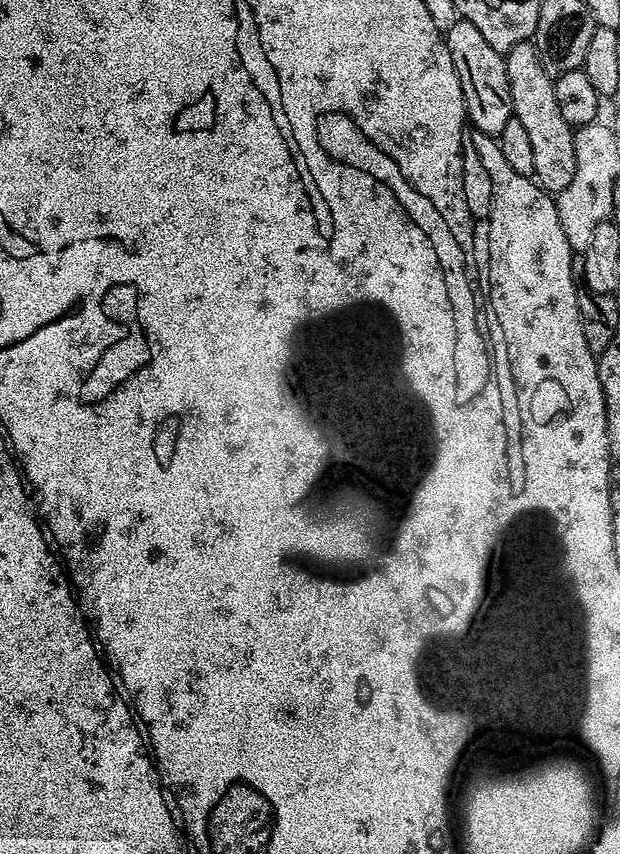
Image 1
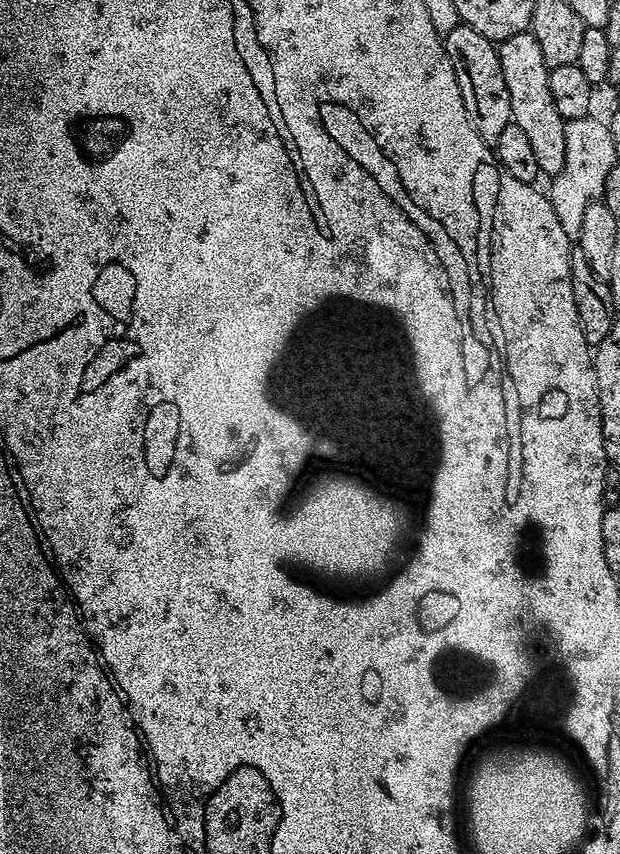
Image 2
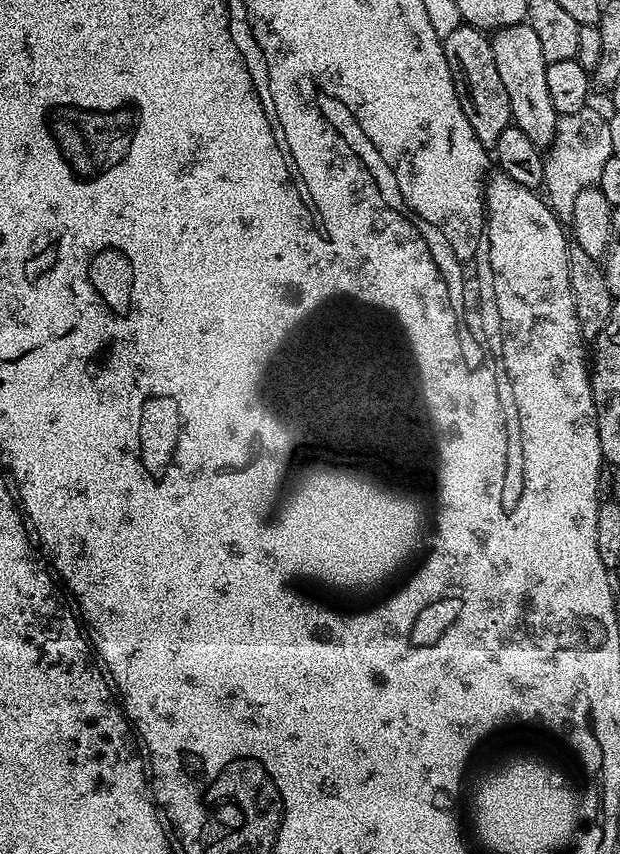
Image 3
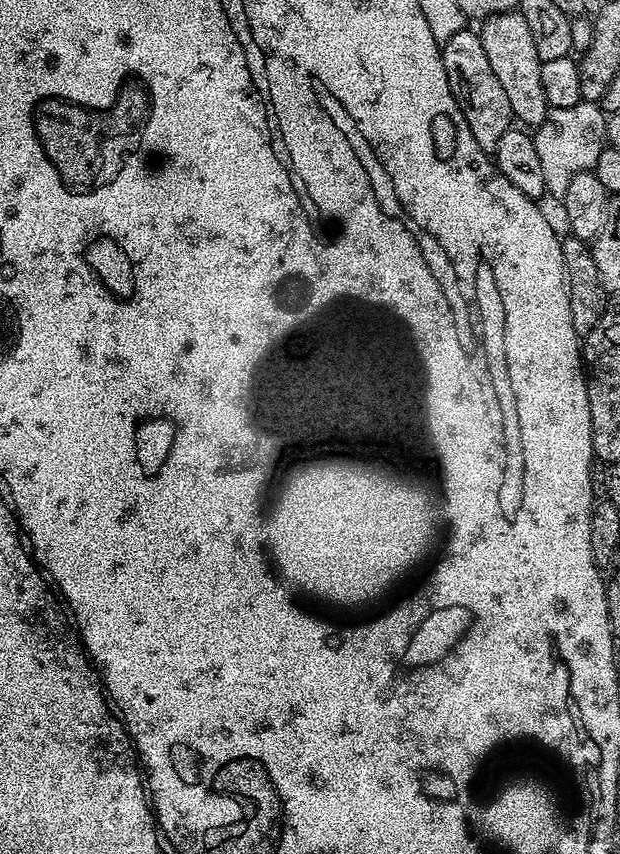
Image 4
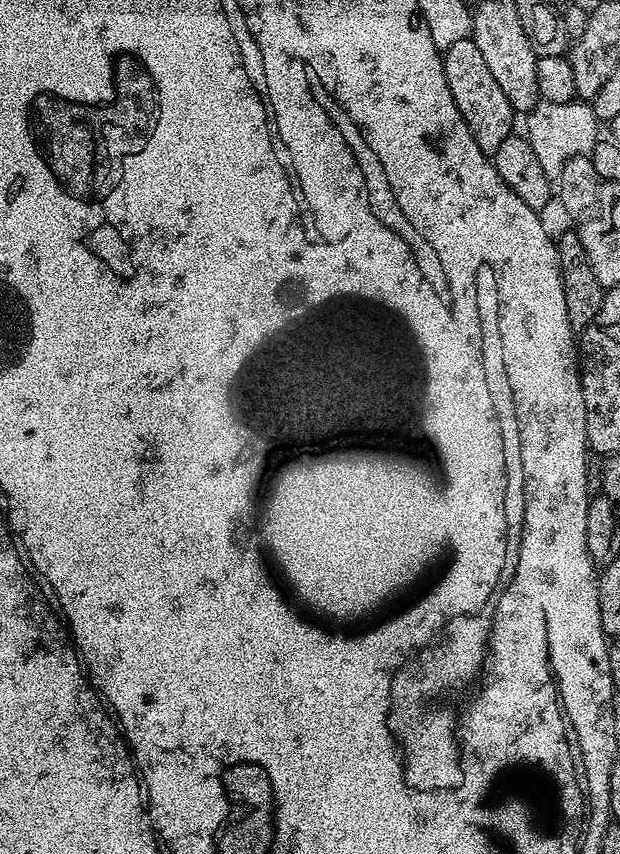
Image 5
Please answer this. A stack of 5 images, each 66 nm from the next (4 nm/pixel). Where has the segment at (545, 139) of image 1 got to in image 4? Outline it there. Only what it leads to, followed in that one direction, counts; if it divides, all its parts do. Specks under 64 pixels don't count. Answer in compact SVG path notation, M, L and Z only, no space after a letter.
M513 10L489 16L481 24L484 25L478 28L478 35L482 47L486 49L490 67L510 101L513 117L521 125L539 126L548 116L550 109L546 94L542 94L542 62L538 58L538 50L534 47L534 37L530 35L530 26L526 26L526 18L522 18L518 10Z

